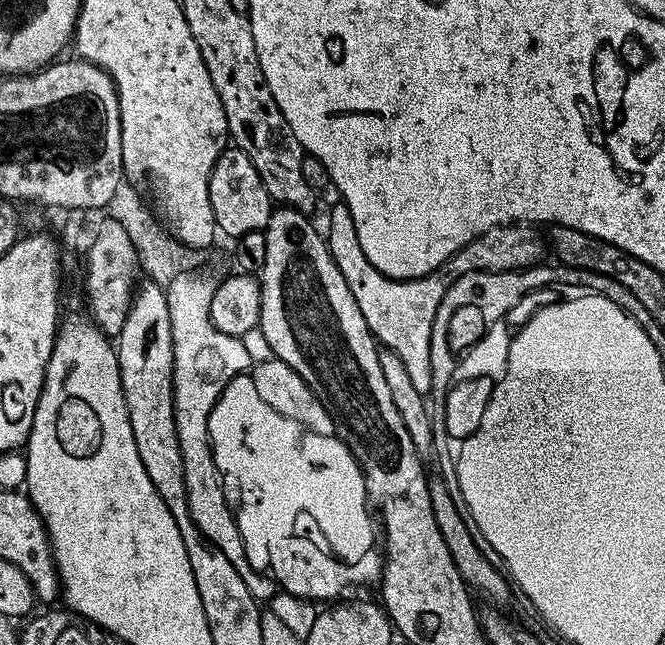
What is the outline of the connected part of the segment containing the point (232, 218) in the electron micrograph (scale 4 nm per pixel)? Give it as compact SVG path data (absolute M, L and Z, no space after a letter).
M230 146L221 151L212 167L208 189L216 227L223 235L225 233L235 240L246 233L267 228L274 211L273 201L261 182L257 168L240 148Z

